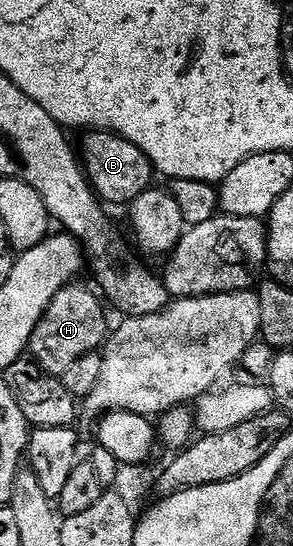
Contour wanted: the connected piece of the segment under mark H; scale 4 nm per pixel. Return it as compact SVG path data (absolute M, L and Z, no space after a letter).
M69 285L56 294L32 334L31 358L40 364L42 370L57 377L63 377L66 369L70 369L78 357L100 351L110 334L101 296L95 290L87 291L84 287L76 286Z

